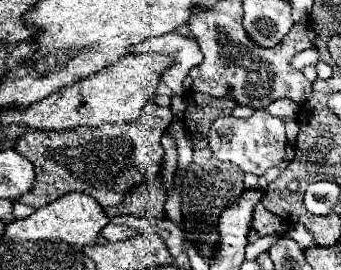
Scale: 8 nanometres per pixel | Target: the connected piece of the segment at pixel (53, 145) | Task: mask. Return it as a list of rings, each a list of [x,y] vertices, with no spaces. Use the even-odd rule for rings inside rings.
[[[150,101],[142,115],[130,123],[116,123],[104,127],[78,127],[68,131],[30,131],[18,137],[16,151],[24,155],[36,171],[36,185],[20,203],[42,207],[50,201],[80,191],[94,197],[102,207],[120,205],[126,193],[146,179],[160,173],[164,149],[160,137],[172,121],[172,109],[158,107]]]

